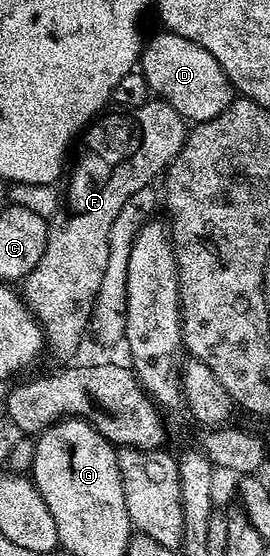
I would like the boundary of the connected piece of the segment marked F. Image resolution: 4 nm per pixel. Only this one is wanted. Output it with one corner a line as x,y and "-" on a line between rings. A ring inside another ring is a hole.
159,97
149,98
148,102
138,105
138,109
109,110
101,114
83,132
79,140
80,156
77,157
76,164
72,167
72,176
68,179
68,195
66,191
62,199
62,213
57,214
49,222
46,249
38,265
34,265
34,269
22,280
24,286
22,298
44,332
47,350
49,352
52,350
58,358
70,358
79,349
80,338
85,338
89,330
92,307
102,284
103,273
106,272
110,252
110,227
115,217
121,212
122,205
127,203
132,193
138,192
138,189
143,187
153,186
163,176
176,154
182,149
188,132
186,120

